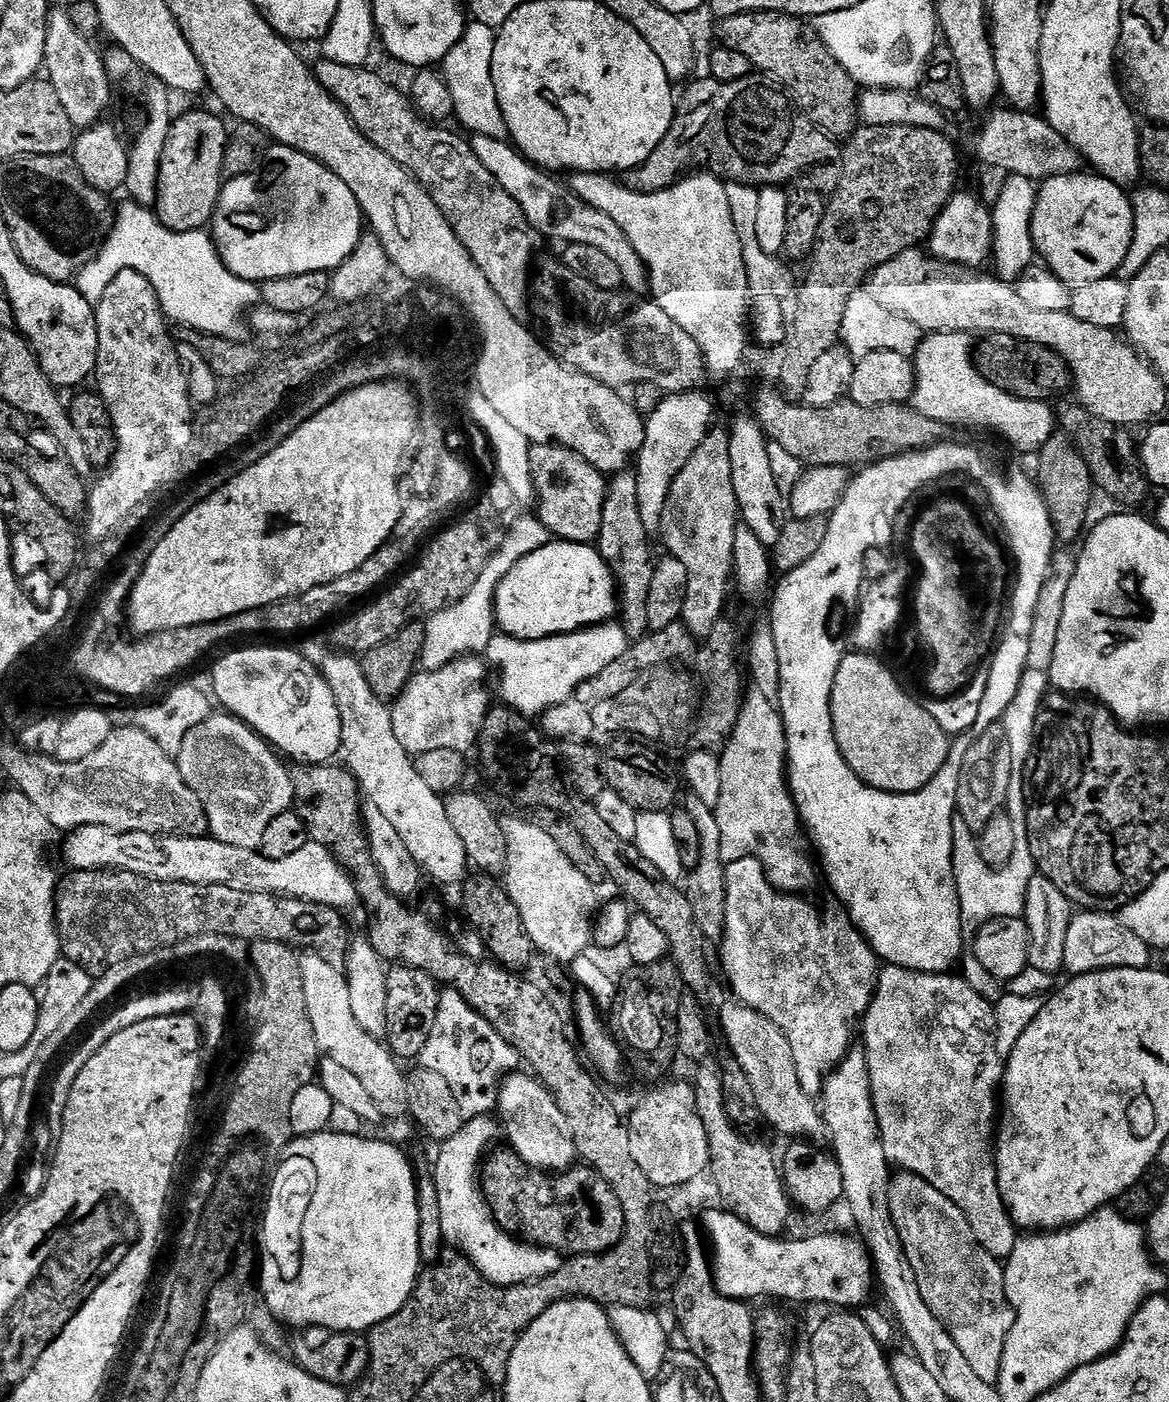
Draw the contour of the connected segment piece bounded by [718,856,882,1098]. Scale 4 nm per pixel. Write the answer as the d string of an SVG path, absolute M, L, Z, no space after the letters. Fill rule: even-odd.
M753 856L738 858L738 862L725 867L724 873L726 874L726 926L724 927L724 938L719 941L718 948L720 948L720 960L724 963L724 972L728 975L728 984L732 987L731 995L735 999L741 1000L746 1006L758 1010L758 1014L770 1018L770 1022L774 1022L774 1026L778 1026L782 1030L782 1034L786 1034L786 1038L790 1042L790 1050L794 1050L794 1066L798 1066L798 1082L802 1086L802 1090L806 1090L808 1096L819 1097L824 1091L824 1082L828 1075L837 1068L853 1043L853 1041L851 1042L852 1023L855 1020L857 1023L870 1006L872 996L876 992L876 981L882 967L881 961L878 959L876 951L869 946L863 934L853 924L847 911L832 912L823 920L819 910L810 901L804 900L808 898L800 894L779 892L768 881L766 870L758 858Z

